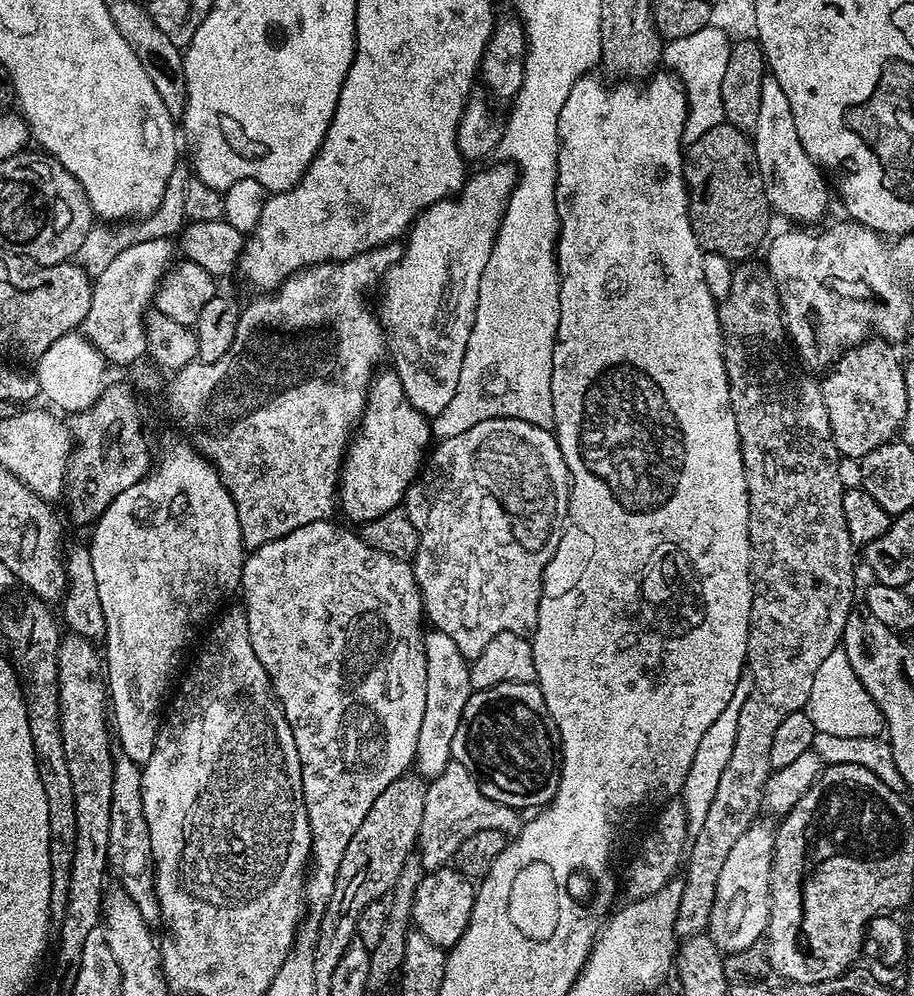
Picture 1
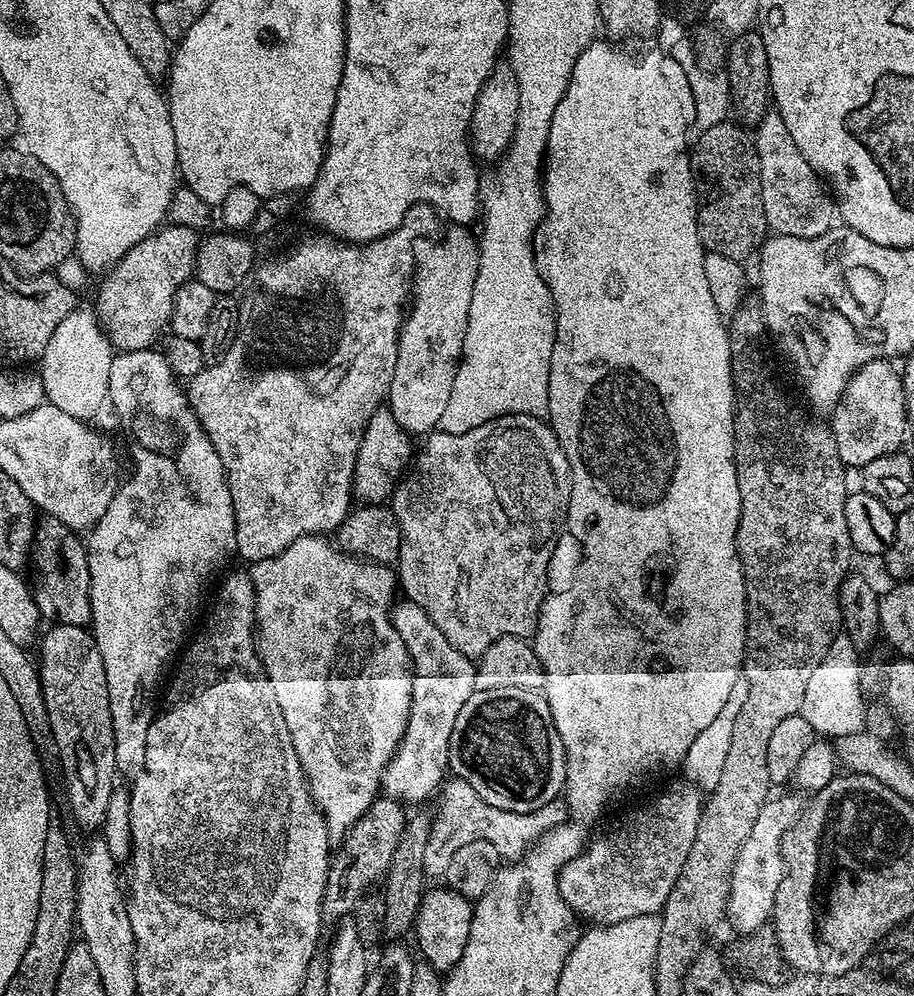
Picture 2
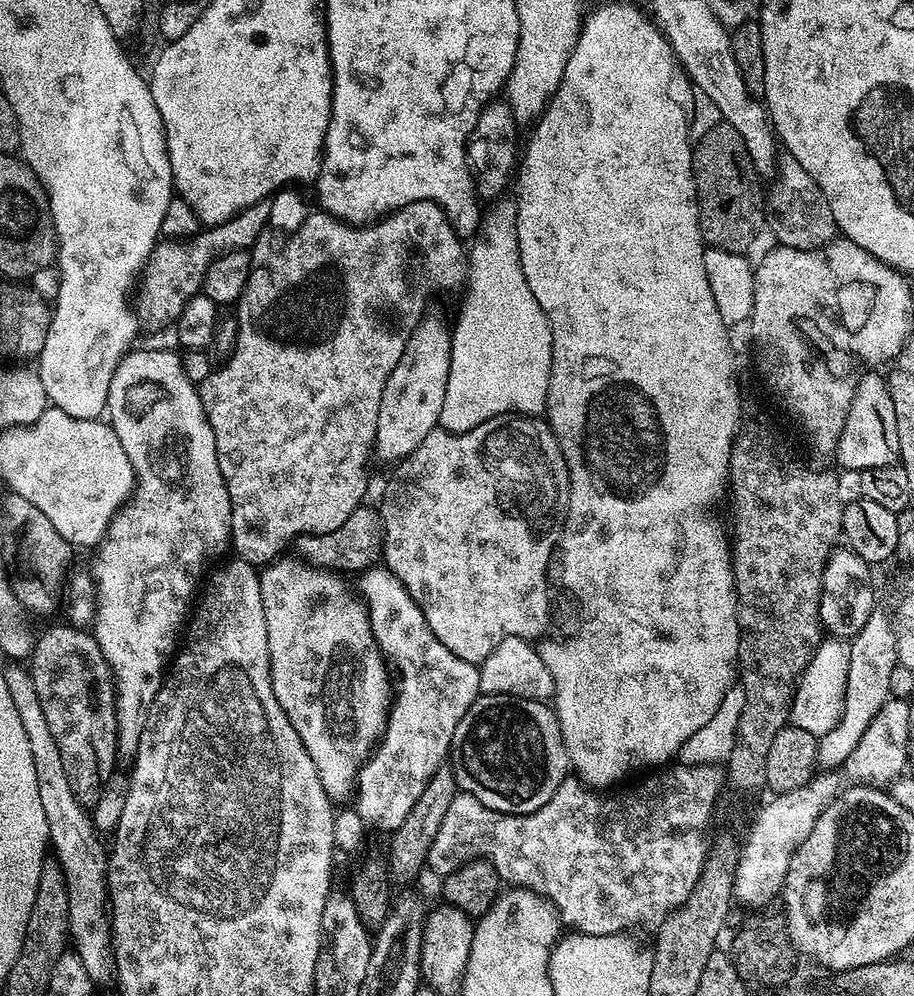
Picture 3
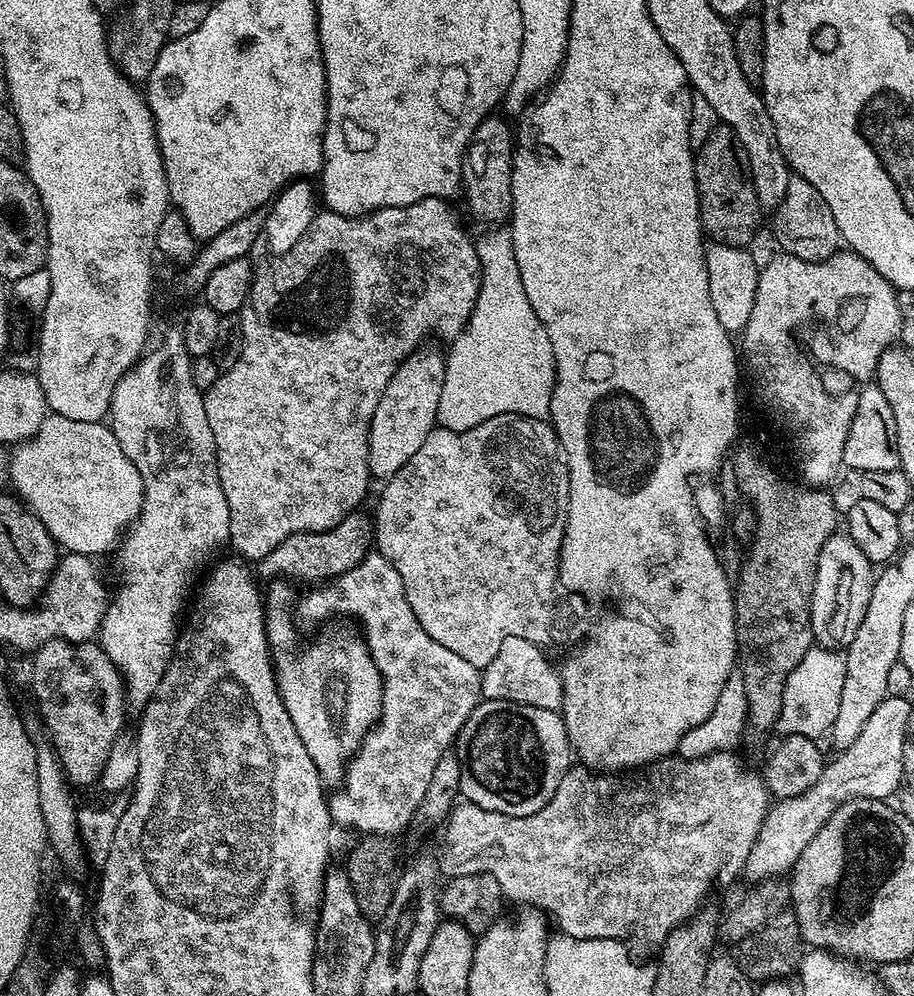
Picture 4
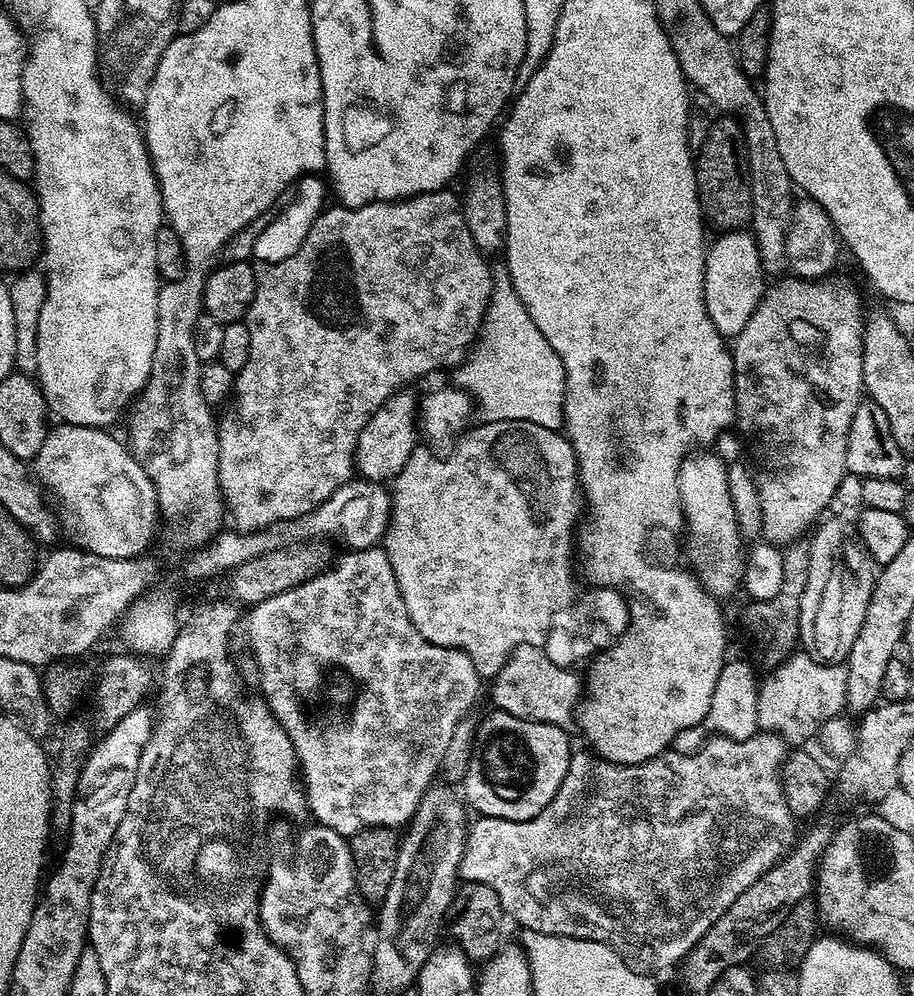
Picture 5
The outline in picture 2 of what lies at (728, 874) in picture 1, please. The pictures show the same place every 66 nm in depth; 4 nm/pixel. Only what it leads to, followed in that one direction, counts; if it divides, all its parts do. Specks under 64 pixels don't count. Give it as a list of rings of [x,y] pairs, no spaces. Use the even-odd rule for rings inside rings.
[[[773,795],[758,810],[758,818],[750,829],[750,838],[742,842],[738,860],[734,862],[728,895],[727,923],[737,928],[737,933],[747,934],[765,927],[773,919],[775,894],[784,872],[782,842],[783,835],[794,827],[802,811],[802,800],[796,796]]]

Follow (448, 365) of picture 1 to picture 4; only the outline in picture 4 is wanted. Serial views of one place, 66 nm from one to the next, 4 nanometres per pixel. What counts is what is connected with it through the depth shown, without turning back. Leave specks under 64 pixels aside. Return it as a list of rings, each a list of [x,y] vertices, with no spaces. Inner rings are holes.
[[[421,346],[401,362],[394,378],[386,386],[378,410],[374,410],[372,429],[368,431],[368,471],[380,482],[387,481],[422,447],[422,442],[437,427],[438,402],[442,398],[445,353]]]

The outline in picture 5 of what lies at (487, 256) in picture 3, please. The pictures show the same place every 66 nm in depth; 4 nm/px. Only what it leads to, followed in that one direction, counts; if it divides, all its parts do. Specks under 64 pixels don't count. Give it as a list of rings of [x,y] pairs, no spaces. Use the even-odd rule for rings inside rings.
[[[507,274],[497,275],[474,347],[455,369],[455,387],[468,393],[485,421],[529,420],[560,432],[564,427],[564,367],[518,296]]]

